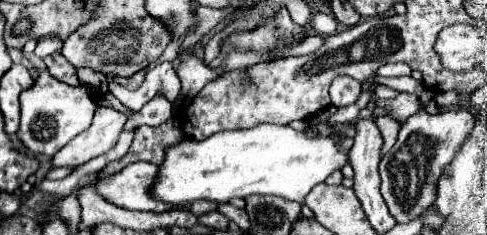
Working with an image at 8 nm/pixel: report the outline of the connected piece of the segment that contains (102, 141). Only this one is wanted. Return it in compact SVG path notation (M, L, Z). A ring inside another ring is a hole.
M97 107L93 123L87 131L77 135L67 147L57 151L51 159L51 165L57 167L77 167L101 153L107 153L119 139L119 133L127 117L111 107Z

